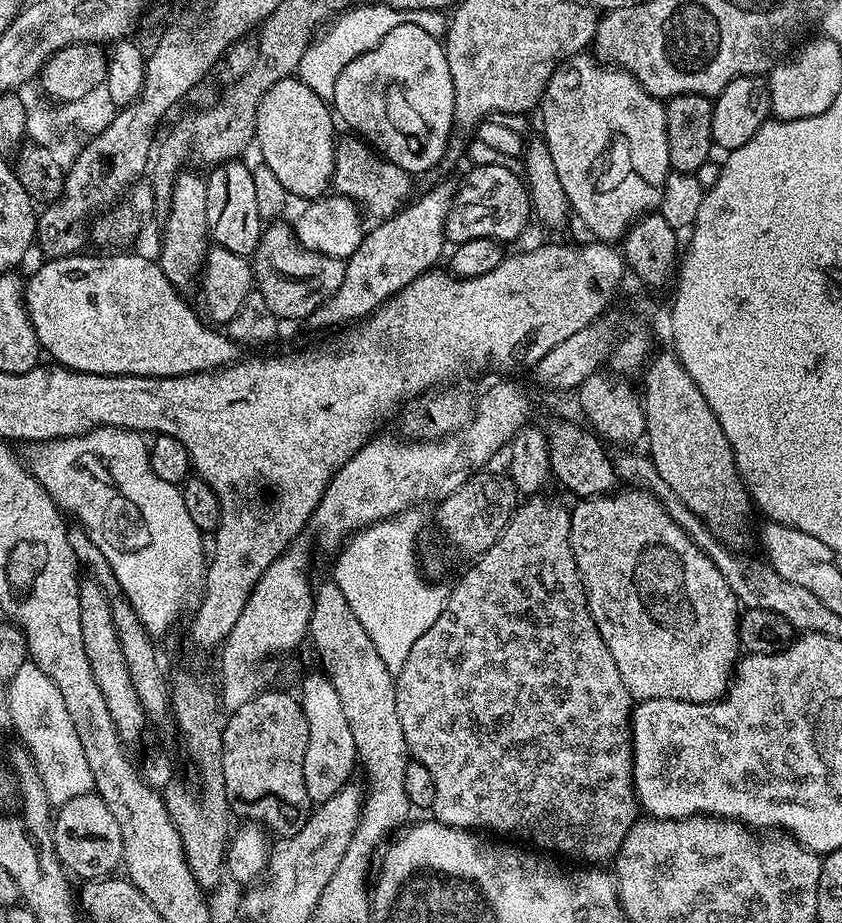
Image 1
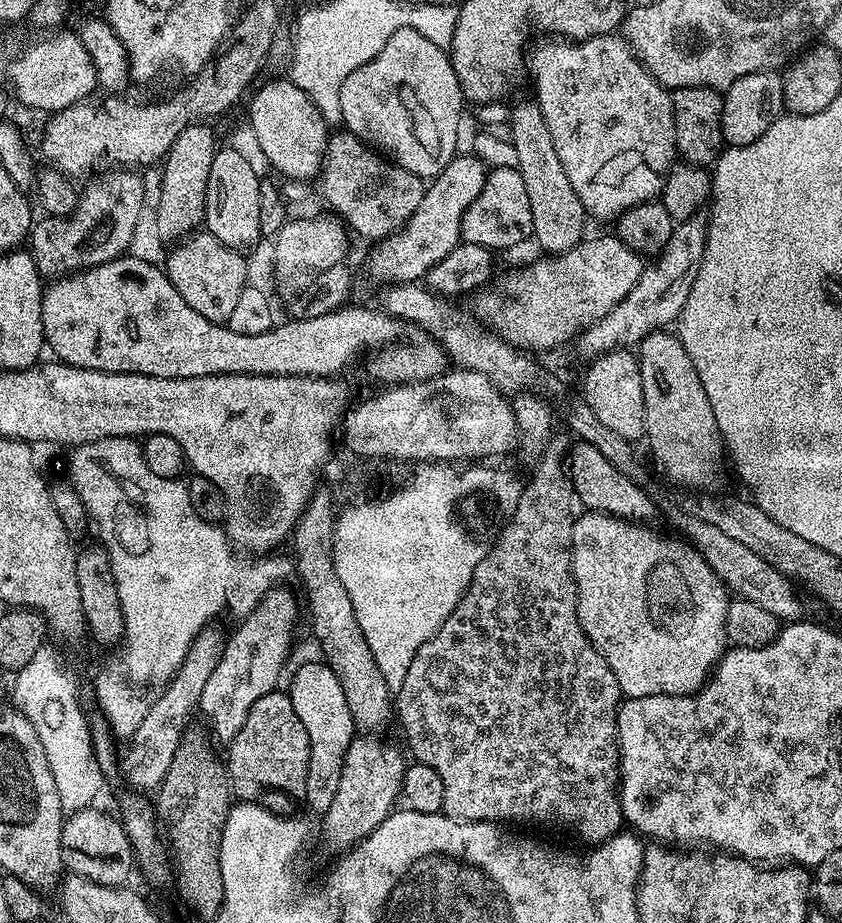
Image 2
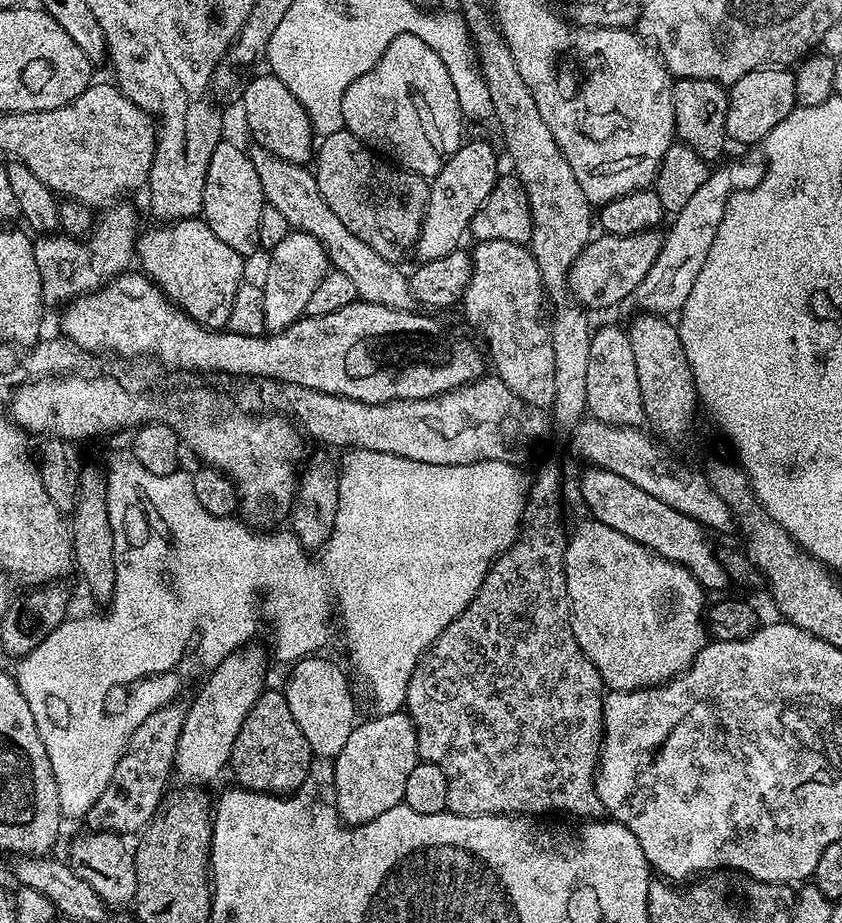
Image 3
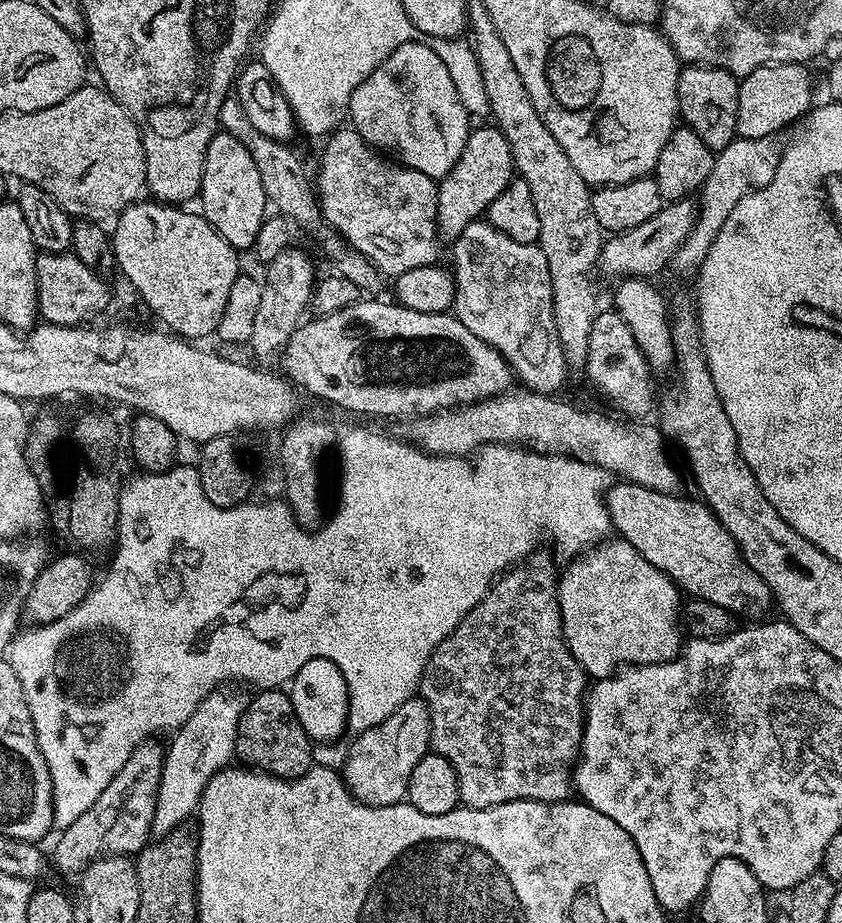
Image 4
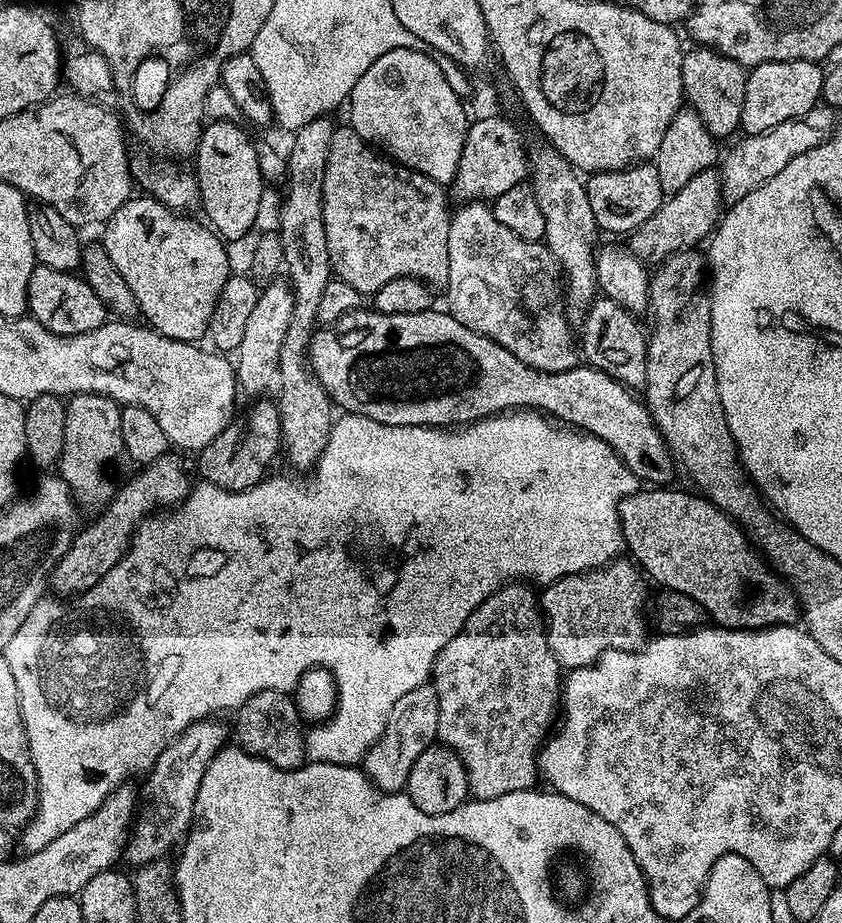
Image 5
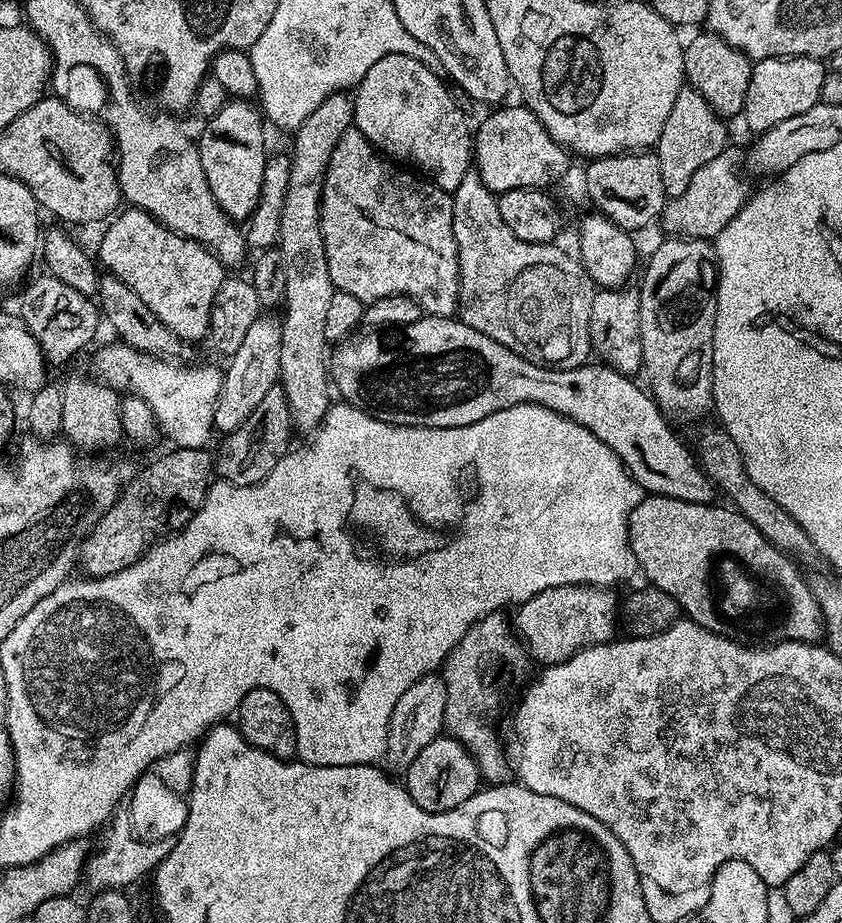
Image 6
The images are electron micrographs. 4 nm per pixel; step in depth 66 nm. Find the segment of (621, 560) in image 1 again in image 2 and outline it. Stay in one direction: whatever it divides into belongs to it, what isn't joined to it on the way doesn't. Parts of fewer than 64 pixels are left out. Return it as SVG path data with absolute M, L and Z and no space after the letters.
M581 511L574 522L572 535L572 577L576 583L576 613L580 619L582 630L586 638L606 658L606 666L614 672L618 680L621 693L627 699L646 698L647 696L685 696L697 692L704 685L705 680L712 674L714 662L719 660L726 651L728 635L726 634L726 610L730 603L729 593L723 582L716 577L714 570L701 556L696 553L689 543L681 539L671 540L660 532L651 532L651 527L631 520L619 520L616 516L608 516L604 512Z

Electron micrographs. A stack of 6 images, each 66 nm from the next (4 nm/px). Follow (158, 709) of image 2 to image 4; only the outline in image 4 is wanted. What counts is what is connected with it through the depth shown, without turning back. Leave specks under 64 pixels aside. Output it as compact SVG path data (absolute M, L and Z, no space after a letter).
M156 738L143 740L132 751L130 758L126 758L122 770L110 778L110 786L98 794L98 802L94 802L86 814L78 814L78 818L74 818L74 822L59 833L52 856L50 852L50 860L56 863L62 875L79 877L88 865L102 856L128 856L141 852L149 843L166 751L165 745L160 742Z

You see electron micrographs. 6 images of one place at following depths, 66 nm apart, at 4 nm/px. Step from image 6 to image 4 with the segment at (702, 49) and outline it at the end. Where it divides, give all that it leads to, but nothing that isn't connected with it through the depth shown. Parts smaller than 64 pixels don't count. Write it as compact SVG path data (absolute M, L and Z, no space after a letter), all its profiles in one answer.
M690 64L681 67L678 74L679 119L687 128L694 130L712 152L720 152L737 139L736 119L738 118L738 90L740 80L721 68L705 64Z

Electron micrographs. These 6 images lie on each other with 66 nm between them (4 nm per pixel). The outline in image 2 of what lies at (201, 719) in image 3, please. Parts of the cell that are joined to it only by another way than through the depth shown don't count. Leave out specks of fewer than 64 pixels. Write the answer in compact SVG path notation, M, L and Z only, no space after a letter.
M280 586L269 590L256 609L237 623L240 625L225 639L218 666L214 666L214 674L210 674L202 690L199 715L204 715L207 731L223 742L231 742L234 734L238 734L242 722L246 722L246 714L250 714L250 706L277 687L276 679L288 660L292 631L296 628L296 604L284 590Z

